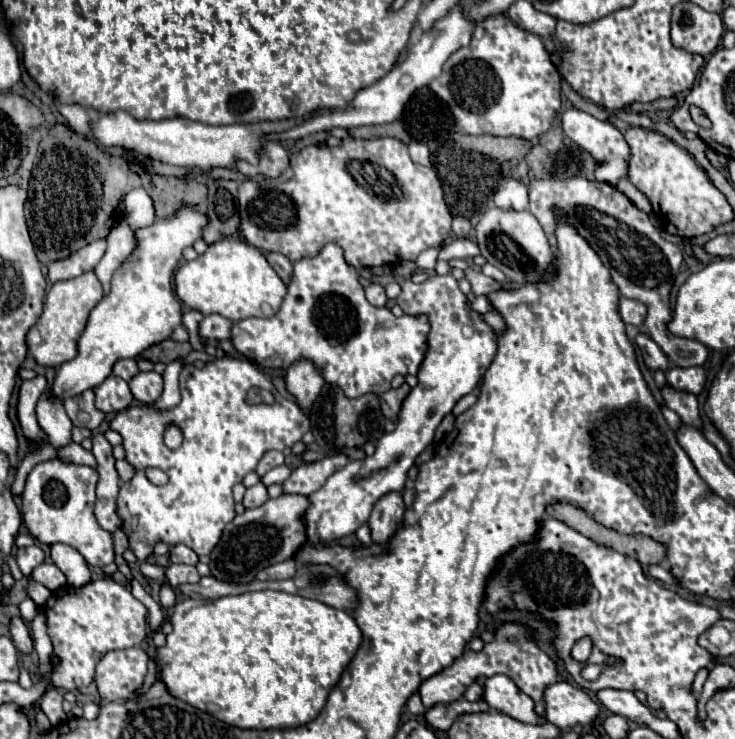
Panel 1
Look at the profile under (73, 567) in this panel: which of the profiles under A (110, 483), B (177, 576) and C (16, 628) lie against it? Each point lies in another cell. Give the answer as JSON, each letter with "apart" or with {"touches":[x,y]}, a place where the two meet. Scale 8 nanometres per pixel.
{"A":"apart","B":"apart","C":"apart"}

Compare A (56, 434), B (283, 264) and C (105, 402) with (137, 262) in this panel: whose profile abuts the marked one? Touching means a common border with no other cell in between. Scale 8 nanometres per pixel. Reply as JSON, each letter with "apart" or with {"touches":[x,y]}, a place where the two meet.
{"A":{"touches":[54,397]},"B":"apart","C":{"touches":[102,382]}}

